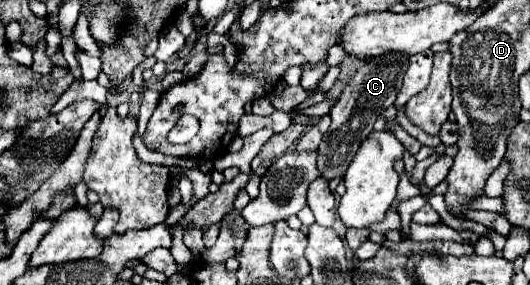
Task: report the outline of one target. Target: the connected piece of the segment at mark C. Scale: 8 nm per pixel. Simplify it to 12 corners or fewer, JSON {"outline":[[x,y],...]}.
{"outline":[[406,53],[356,71],[318,147],[322,179],[342,177],[376,117],[396,101]]}

